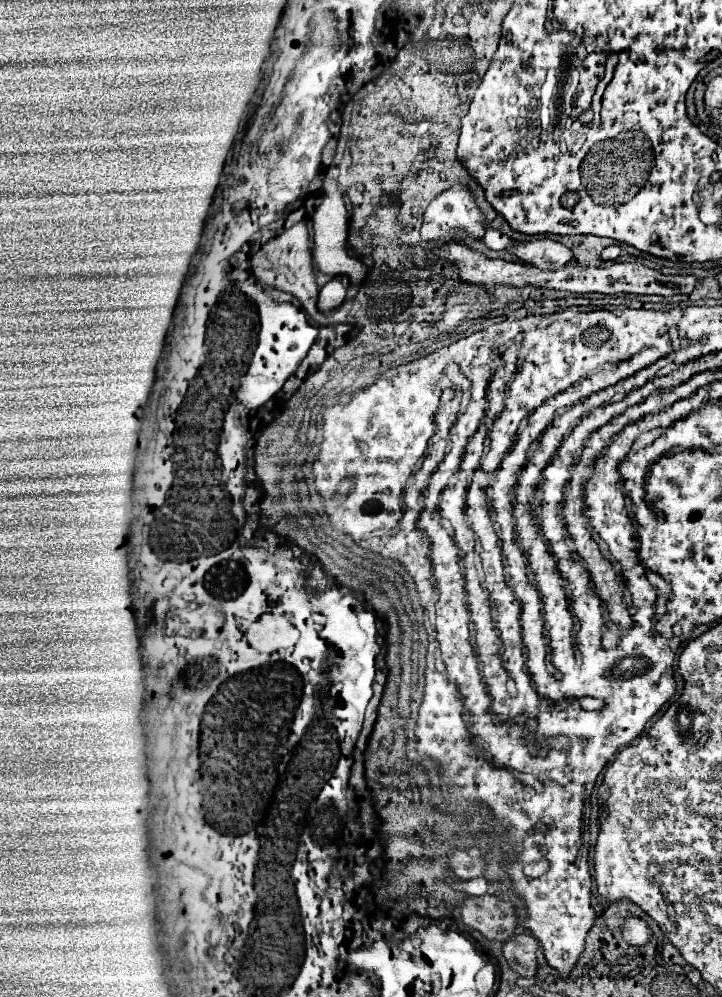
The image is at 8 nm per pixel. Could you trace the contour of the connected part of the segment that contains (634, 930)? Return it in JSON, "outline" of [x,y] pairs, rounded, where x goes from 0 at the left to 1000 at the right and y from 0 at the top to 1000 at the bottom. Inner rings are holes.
{"outline":[[[871,921],[868,927],[866,927],[866,931],[863,931],[863,939],[877,949],[891,949],[899,943],[902,933],[899,933],[899,929],[888,921]]]}

